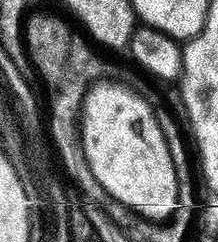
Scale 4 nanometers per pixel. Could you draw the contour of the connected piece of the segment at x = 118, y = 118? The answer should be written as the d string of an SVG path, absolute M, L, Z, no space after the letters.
M102 80L93 84L84 96L82 120L79 122L79 136L82 138L82 152L88 160L94 179L98 179L104 192L113 201L120 202L126 209L132 209L150 221L167 222L176 212L178 203L178 179L167 141L163 138L162 128L156 118L157 110L133 90L112 81Z

